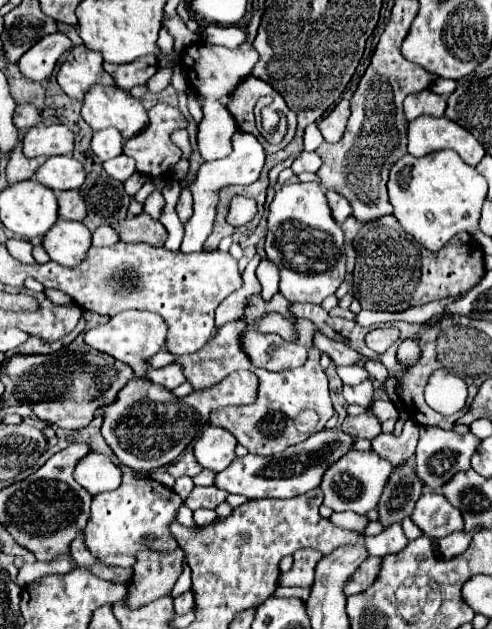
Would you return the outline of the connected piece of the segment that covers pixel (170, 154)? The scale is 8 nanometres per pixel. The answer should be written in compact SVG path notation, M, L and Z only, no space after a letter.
M155 104L149 112L149 124L143 132L139 132L137 136L129 138L123 144L123 152L131 158L135 158L137 162L137 172L149 176L149 178L157 178L157 176L169 176L167 172L171 170L171 166L181 158L181 150L169 140L171 132L177 128L185 128L187 120L183 118L183 114L179 112L179 108L169 106L169 104Z

